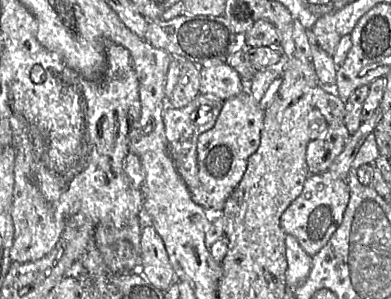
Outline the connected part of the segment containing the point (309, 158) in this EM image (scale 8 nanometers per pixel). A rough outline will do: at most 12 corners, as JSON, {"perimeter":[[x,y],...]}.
{"perimeter":[[343,121],[328,123],[311,139],[311,174],[329,170],[351,134]]}

